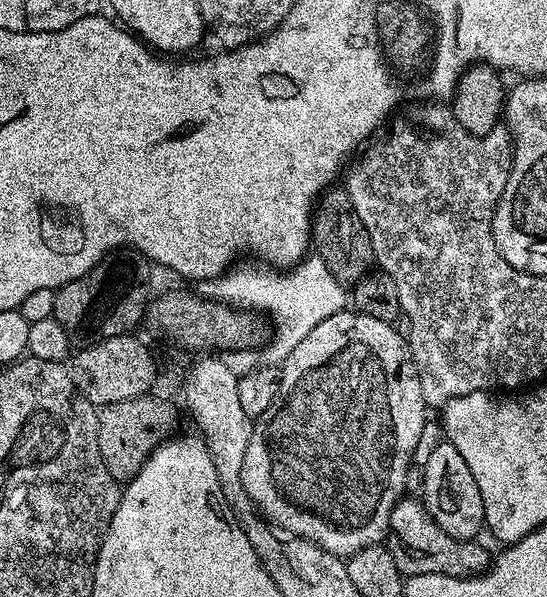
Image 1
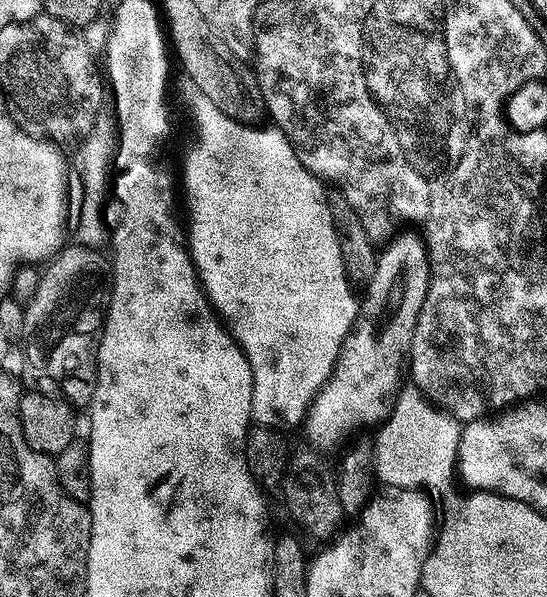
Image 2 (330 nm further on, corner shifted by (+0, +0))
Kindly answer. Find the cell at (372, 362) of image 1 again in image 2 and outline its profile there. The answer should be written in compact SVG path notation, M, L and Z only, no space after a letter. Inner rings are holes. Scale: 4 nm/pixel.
M397 231L379 249L374 274L366 281L368 293L362 296L361 313L357 317L357 324L344 343L334 374L308 409L306 417L308 436L317 449L325 450L324 448L330 447L331 444L338 443L344 432L358 424L379 425L392 413L392 405L396 402L396 394L402 384L400 371L403 368L405 371L406 357L412 347L416 316L422 310L422 302L426 302L432 277L432 259L428 256L424 236L419 231L399 232Z

